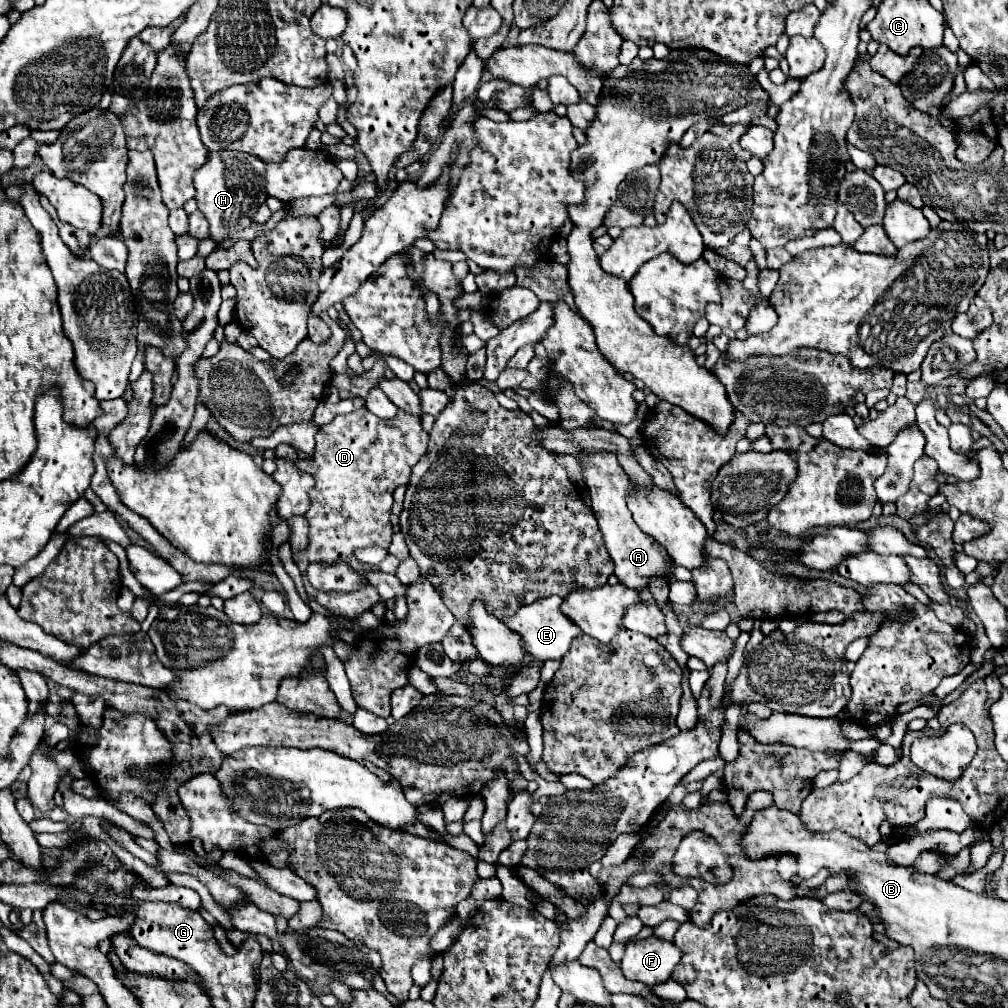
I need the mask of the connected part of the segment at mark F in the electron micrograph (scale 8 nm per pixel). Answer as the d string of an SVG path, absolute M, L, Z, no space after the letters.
M658 936L634 940L626 944L620 968L626 978L638 980L646 986L666 982L680 962L680 950L674 942L666 942Z

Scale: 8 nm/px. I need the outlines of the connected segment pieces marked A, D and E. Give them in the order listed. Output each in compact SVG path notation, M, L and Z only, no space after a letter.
M606 452L590 454L584 460L580 460L580 464L584 466L584 480L590 490L592 510L604 534L606 548L616 564L614 574L618 576L620 584L640 592L640 590L650 590L650 582L652 582L650 576L672 576L676 566L670 560L670 556L666 556L662 544L658 544L652 536L646 536L646 532L642 532L638 524L632 520L632 512L628 510L626 504L626 496L630 496L630 480L626 472L620 468L616 456Z
M366 408L340 414L330 424L320 426L316 434L316 454L310 462L300 460L288 444L276 446L276 458L298 464L298 468L312 474L316 480L316 486L310 492L312 506L306 512L310 544L304 552L308 554L308 562L322 560L324 564L332 564L334 560L344 558L364 578L370 572L380 572L380 568L358 566L354 562L354 550L366 546L388 550L392 542L392 492L396 486L408 484L410 470L422 458L426 446L428 434L422 430L418 416L408 416L400 410L394 418L382 420Z
M548 596L542 600L536 600L532 604L522 606L512 618L506 620L506 626L522 636L526 652L536 660L560 660L570 650L572 640L580 634L580 628L574 626L574 622L568 616L562 616L562 598L560 596Z

